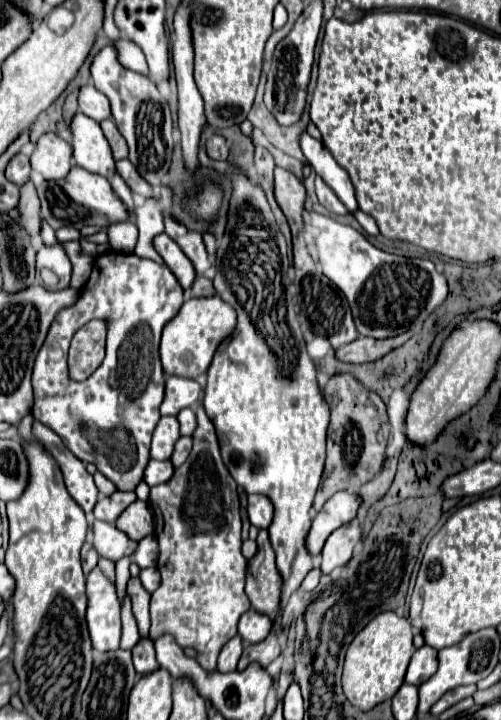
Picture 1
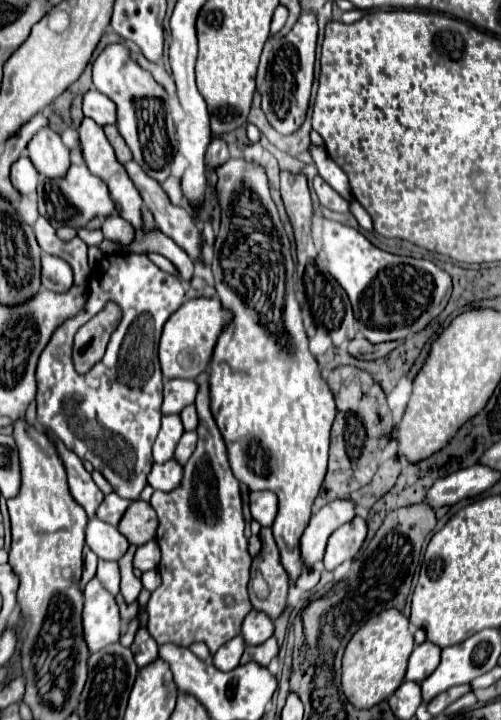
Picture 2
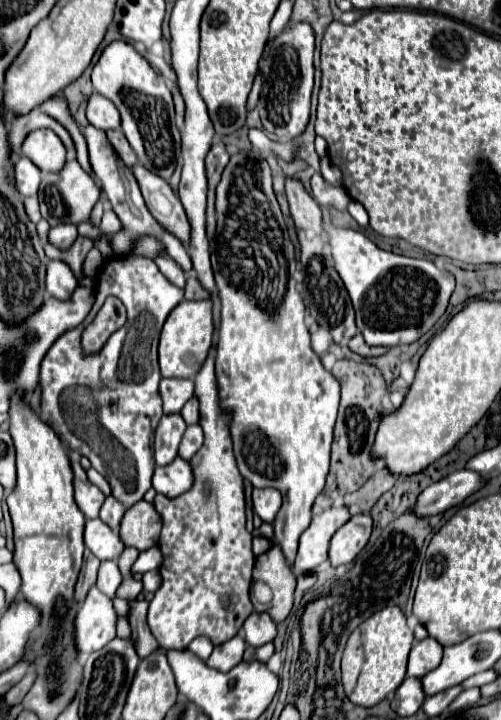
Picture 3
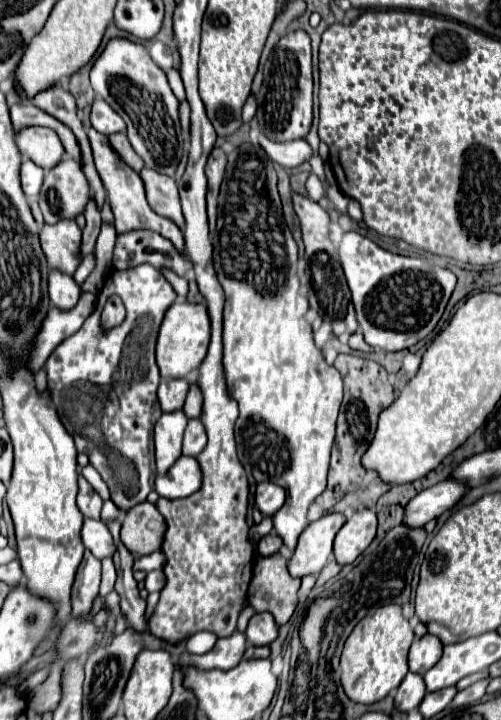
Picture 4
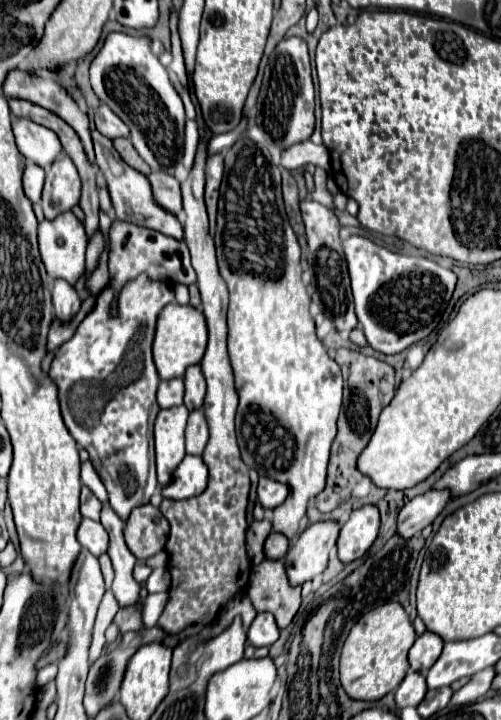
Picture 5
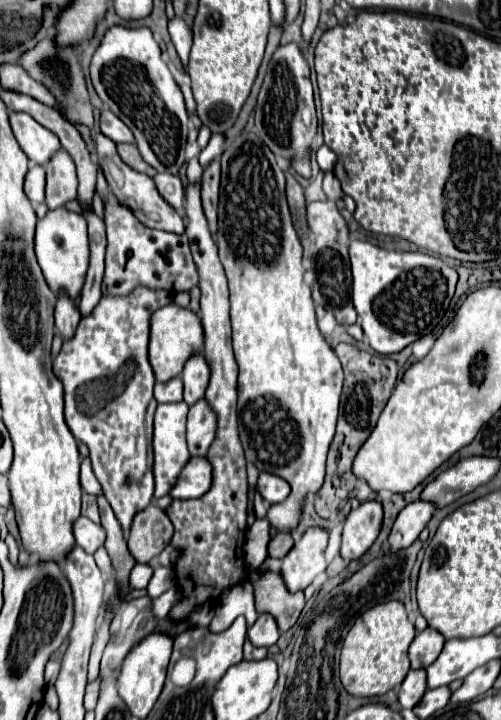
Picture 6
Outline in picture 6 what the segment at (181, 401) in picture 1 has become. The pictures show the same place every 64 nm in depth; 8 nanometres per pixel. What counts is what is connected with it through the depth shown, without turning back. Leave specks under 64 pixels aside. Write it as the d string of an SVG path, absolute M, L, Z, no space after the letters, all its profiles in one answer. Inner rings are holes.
M172 378L168 382L158 382L154 386L154 398L158 402L180 402L182 400L182 380Z

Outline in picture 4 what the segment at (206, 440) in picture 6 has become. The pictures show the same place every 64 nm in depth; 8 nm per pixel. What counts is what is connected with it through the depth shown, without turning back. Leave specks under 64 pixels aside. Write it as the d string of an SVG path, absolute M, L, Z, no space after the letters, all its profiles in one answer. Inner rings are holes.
M200 418L188 420L188 426L184 432L182 454L184 456L198 456L204 450L204 444L206 444L206 432L204 432L202 420Z

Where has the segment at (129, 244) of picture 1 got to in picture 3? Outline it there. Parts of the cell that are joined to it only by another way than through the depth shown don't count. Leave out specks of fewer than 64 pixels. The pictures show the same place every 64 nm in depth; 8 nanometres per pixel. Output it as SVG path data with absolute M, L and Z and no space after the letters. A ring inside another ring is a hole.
M106 204L106 208L104 208L104 216L102 216L102 222L100 222L100 232L112 236L112 234L118 232L118 230L120 230L120 220L118 220L116 214L112 212L110 204Z

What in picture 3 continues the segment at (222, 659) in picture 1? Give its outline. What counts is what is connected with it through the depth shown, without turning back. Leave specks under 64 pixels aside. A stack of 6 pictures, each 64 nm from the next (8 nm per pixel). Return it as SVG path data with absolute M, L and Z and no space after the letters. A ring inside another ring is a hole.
M234 636L228 642L222 642L214 648L214 652L210 654L210 658L206 660L206 666L212 666L216 670L230 670L232 666L236 666L242 660L246 642L242 636Z

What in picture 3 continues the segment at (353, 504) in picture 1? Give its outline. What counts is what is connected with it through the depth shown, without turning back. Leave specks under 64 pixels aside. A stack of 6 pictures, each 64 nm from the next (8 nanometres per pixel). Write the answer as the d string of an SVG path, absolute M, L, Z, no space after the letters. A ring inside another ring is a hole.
M344 506L328 508L322 514L314 516L312 524L300 536L300 546L292 570L306 574L314 572L322 562L326 562L330 538L346 520L350 520L350 512Z

